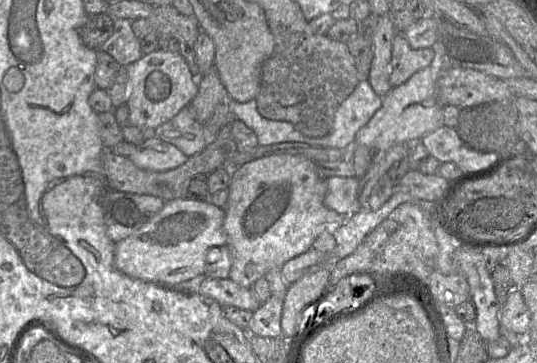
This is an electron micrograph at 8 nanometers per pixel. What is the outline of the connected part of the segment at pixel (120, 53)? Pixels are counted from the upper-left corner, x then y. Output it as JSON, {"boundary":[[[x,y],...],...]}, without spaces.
{"boundary":[[[117,18],[113,21],[113,33],[101,45],[100,50],[110,54],[120,66],[126,67],[143,56],[140,40],[132,30],[132,20]]]}

